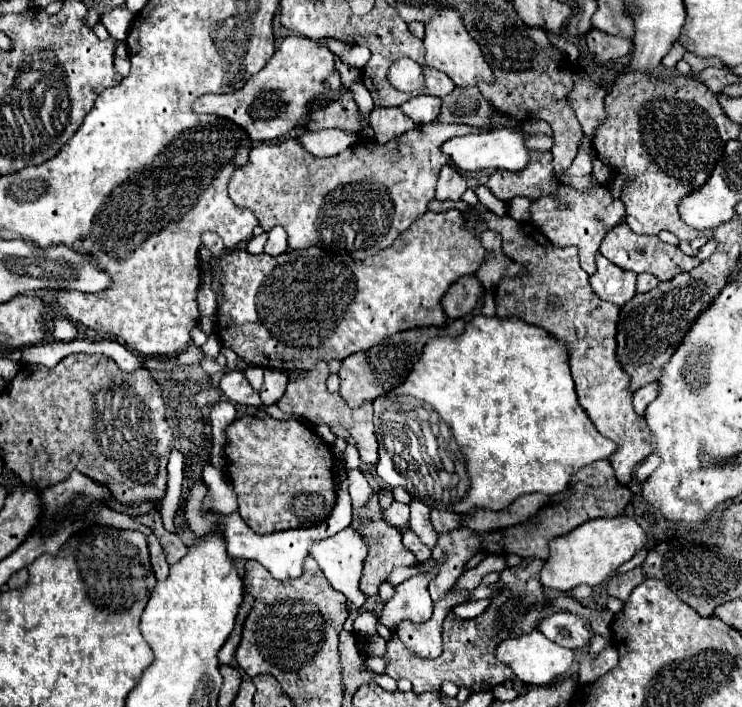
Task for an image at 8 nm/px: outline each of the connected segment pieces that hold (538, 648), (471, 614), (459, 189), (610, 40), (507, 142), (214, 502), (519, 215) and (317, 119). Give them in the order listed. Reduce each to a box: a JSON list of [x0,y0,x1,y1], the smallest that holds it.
[[496,630,574,686],[454,600,490,620],[436,166,466,200],[586,28,630,62],[444,128,530,172],[202,466,238,514],[510,200,530,220],[310,92,364,132]]

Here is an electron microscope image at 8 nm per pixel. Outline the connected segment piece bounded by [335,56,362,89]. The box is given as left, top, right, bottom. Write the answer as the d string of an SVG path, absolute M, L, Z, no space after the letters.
M336 56L336 69L340 72L340 78L342 85L346 89L350 89L350 86L356 82L361 80L362 78L362 71L355 67L351 67L345 63L343 63L337 56Z

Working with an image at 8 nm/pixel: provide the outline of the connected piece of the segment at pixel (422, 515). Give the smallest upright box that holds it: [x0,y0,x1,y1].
[410,500,438,548]

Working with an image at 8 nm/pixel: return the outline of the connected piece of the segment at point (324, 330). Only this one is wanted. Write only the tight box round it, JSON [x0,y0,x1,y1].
[218,210,490,372]

